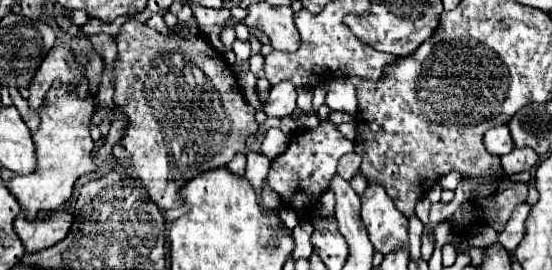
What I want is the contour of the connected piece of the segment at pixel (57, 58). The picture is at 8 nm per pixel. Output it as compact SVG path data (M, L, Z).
M53 46L49 50L49 56L41 62L37 68L31 84L29 84L29 108L39 110L47 90L53 86L55 80L61 80L65 84L73 82L73 74L69 68L69 62L73 62L73 54L65 46Z

